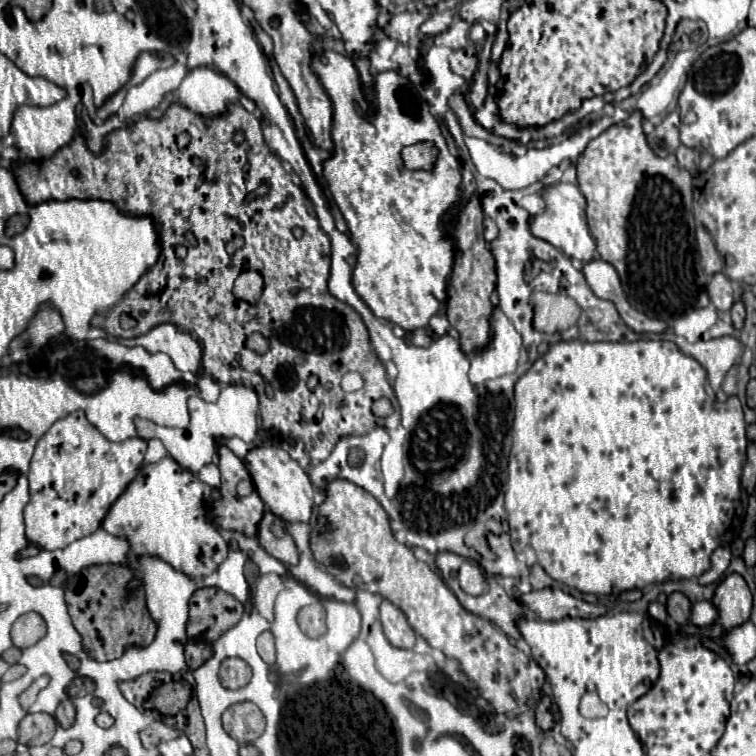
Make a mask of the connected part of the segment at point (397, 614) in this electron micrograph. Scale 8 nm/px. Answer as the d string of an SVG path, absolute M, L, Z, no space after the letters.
M387 600L381 602L379 610L381 610L381 624L383 624L387 640L397 648L413 648L415 630L409 626L405 614Z

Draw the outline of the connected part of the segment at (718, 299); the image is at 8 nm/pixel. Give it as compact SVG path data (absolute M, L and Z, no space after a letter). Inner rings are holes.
M723 272L711 276L707 292L709 292L709 298L711 298L713 306L719 308L719 310L729 310L733 306L733 302L735 302L733 284L731 284L731 280Z

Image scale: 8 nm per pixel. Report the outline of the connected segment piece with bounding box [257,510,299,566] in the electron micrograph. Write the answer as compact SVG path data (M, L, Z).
M265 510L259 526L257 526L257 538L261 542L261 546L275 556L277 560L281 560L287 566L295 566L299 562L299 554L295 548L295 542L291 538L289 532L281 532L285 530L285 522L281 518L277 518L273 512Z

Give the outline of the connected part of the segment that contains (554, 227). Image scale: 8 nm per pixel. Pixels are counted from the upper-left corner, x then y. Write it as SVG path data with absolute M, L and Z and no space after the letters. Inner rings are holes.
M557 182L553 186L547 186L541 192L541 198L545 202L545 210L537 216L529 218L529 230L533 236L543 238L547 242L551 242L553 246L557 246L559 250L563 250L567 256L579 260L579 262L587 262L593 258L595 254L595 240L589 234L587 228L587 218L585 218L585 198L581 194L581 190L577 188L577 184L567 184L567 182Z

